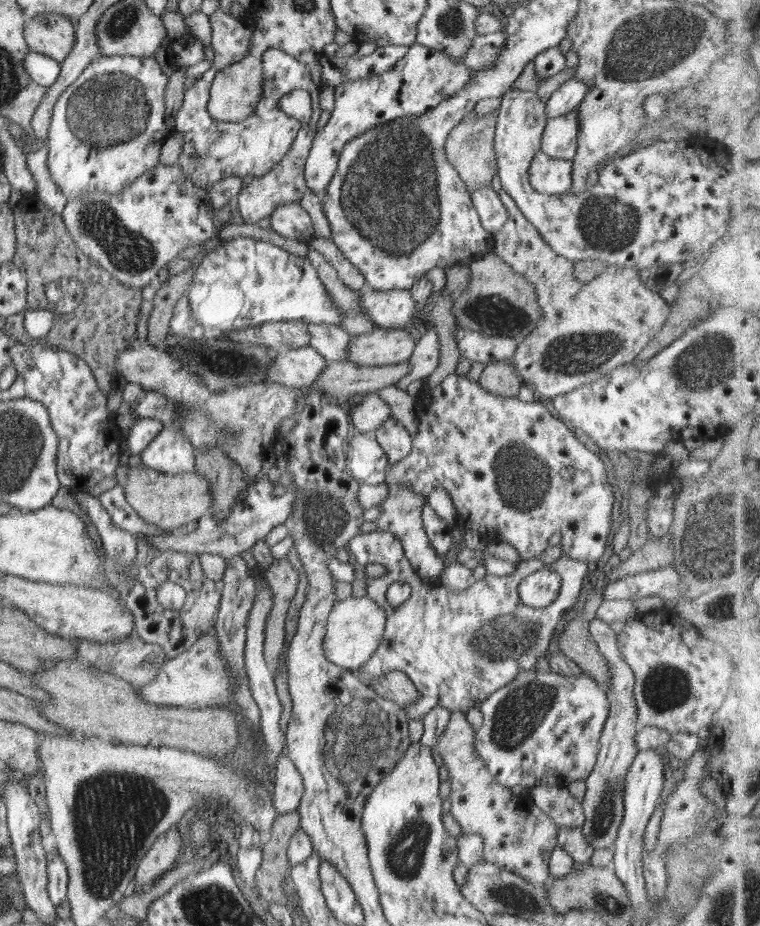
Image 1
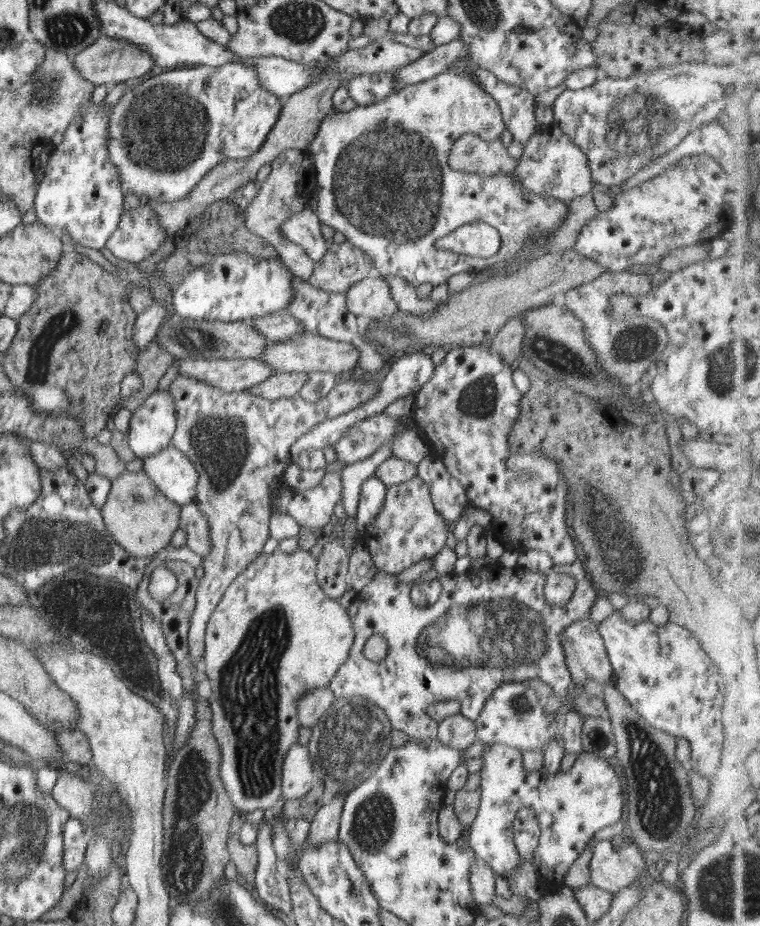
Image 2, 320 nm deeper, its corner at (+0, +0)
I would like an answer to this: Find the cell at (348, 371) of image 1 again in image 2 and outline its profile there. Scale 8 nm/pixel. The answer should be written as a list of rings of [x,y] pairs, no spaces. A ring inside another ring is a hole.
[[[276,372],[259,385],[251,386],[247,391],[266,399],[296,397],[302,385],[307,381],[307,373]]]

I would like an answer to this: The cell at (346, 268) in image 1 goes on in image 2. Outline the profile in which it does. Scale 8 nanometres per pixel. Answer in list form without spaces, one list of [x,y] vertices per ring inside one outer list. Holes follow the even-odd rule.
[[[345,241],[331,244],[307,282],[320,290],[345,293],[349,286],[373,272],[371,256]]]

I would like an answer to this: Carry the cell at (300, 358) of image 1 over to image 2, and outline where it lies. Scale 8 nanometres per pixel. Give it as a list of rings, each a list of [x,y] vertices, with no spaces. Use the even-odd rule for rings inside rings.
[[[259,358],[247,359],[181,359],[178,374],[197,378],[208,386],[216,386],[226,392],[246,391],[251,386],[259,385],[276,372]]]

